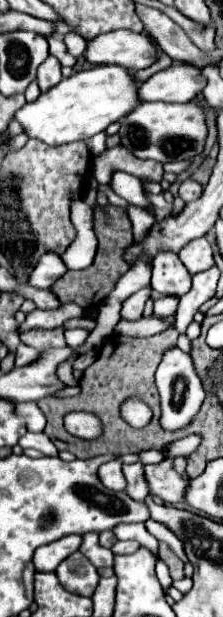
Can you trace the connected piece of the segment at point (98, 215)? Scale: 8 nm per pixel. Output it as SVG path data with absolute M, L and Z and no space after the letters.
M95 206L95 232L99 238L95 264L91 264L85 270L65 272L49 288L49 292L53 292L63 304L73 302L83 308L87 308L89 304L101 304L109 296L109 292L115 288L115 282L129 270L129 264L125 262L125 252L133 244L133 234L131 234L131 220L129 220L127 212L123 208L115 208L115 206L107 206L105 210Z

